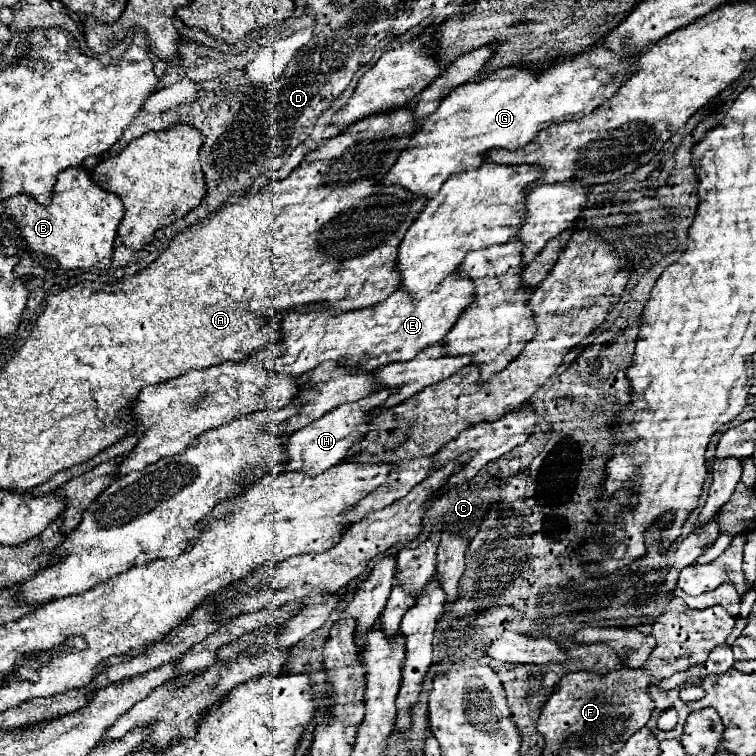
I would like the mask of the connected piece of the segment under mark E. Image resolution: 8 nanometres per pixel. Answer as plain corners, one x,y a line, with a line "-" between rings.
452,274
444,280
444,284
440,284
436,288
436,292
424,296
424,298
416,298
412,300
408,296
408,292
398,290
392,296
388,296
384,302
378,302
374,306
368,308
360,308
360,310
318,310
318,312
306,312
306,314
298,314
298,312
290,312
284,316
282,322
282,346
286,350
284,356
274,358
274,360
266,360
264,366
268,370
272,370
274,374
304,374
312,368
316,368
318,364
326,362
326,360
340,360
344,358
346,362
360,362
360,366
364,366
364,370
374,370
376,362
380,362
382,366
386,366
392,360
408,360
412,356
416,356
424,346
442,340
450,328
456,324
456,320
460,318
460,314
470,306
470,302
476,298
474,292
474,282
468,274

